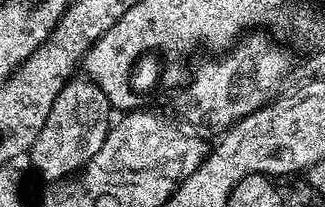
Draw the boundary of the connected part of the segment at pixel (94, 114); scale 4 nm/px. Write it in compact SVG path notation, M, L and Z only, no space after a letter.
M70 77L58 89L55 104L47 116L47 124L43 124L43 132L39 132L33 145L33 148L43 146L47 152L57 156L57 160L61 162L59 170L55 168L59 164L49 164L49 168L35 166L36 173L42 179L47 176L59 176L63 180L63 172L71 176L71 168L77 170L77 164L83 164L83 160L90 161L95 152L99 151L111 127L111 117L109 118L111 104L107 96L98 86L90 82L88 77L77 77Z

